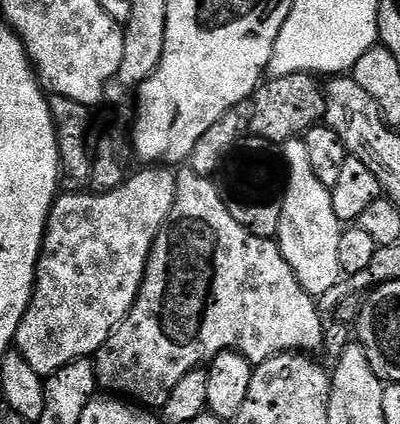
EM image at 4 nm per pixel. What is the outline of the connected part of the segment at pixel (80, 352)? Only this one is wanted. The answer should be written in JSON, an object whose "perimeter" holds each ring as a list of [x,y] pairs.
{"perimeter":[[[143,168],[115,190],[71,193],[75,194],[60,193],[51,208],[43,252],[35,270],[35,291],[17,335],[18,353],[29,360],[35,372],[44,376],[78,358],[98,354],[105,340],[127,319],[139,295],[151,249],[171,215],[177,196],[177,174],[171,168]]]}

